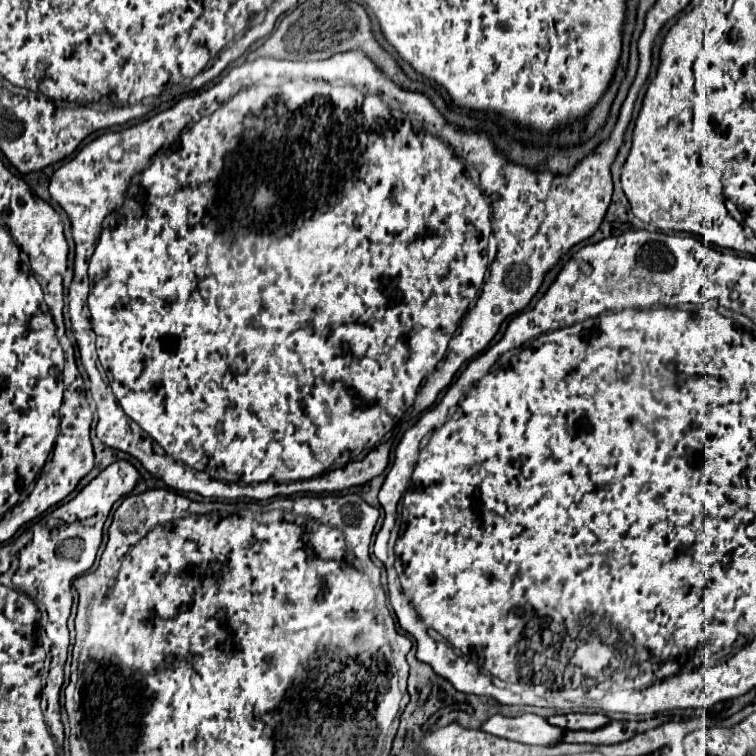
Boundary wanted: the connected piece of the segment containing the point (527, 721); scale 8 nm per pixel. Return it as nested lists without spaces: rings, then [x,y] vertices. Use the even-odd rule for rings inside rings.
[[[522,714],[516,718],[492,716],[484,726],[484,732],[490,732],[500,738],[508,738],[522,744],[542,744],[552,746],[562,740],[564,730],[550,724],[546,718],[536,714]]]

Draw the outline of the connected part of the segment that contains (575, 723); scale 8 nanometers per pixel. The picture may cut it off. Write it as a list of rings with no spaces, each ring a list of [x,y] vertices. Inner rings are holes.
[[[578,712],[568,714],[566,720],[568,730],[596,730],[610,722],[610,718],[604,714],[578,714]]]

